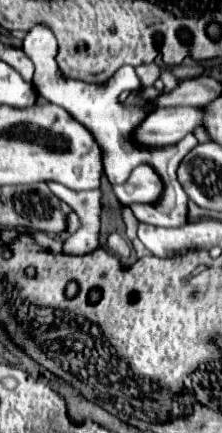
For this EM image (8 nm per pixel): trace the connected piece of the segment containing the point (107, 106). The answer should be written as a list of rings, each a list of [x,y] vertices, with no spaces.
[[[34,26],[26,34],[22,50],[28,54],[28,58],[36,66],[34,86],[36,86],[38,94],[44,96],[46,100],[50,100],[52,104],[58,104],[64,110],[68,110],[68,114],[72,114],[72,118],[76,118],[96,138],[96,142],[102,150],[102,162],[104,162],[104,170],[106,170],[110,184],[124,184],[128,180],[130,172],[138,164],[150,160],[150,150],[140,148],[138,144],[132,142],[131,129],[136,128],[153,110],[154,106],[151,102],[147,102],[144,106],[124,106],[122,108],[119,101],[119,95],[123,91],[140,90],[142,88],[140,78],[138,78],[134,67],[122,66],[108,82],[102,84],[90,84],[82,82],[82,80],[64,78],[62,72],[56,66],[56,60],[54,60],[58,46],[56,46],[56,38],[54,38],[52,30],[48,30],[48,26]]]

